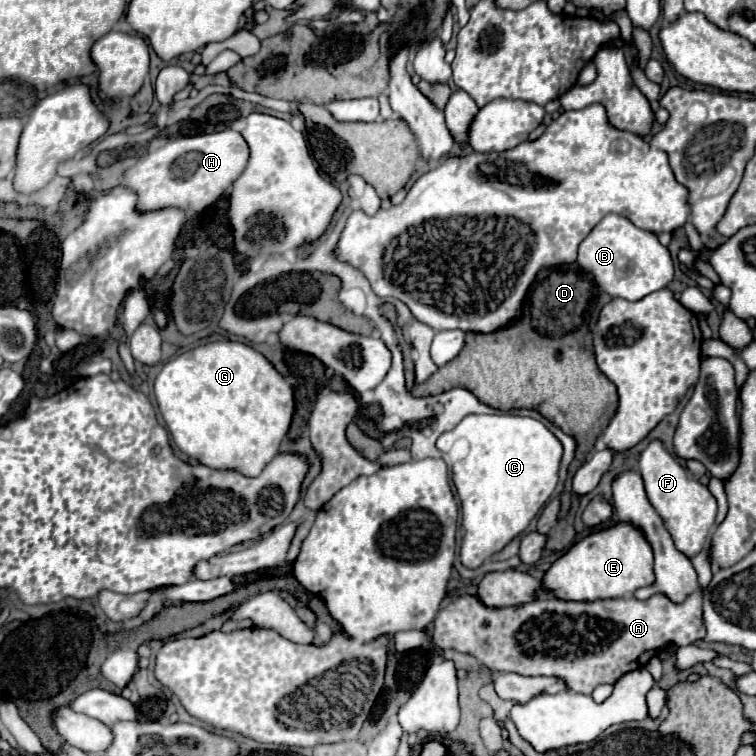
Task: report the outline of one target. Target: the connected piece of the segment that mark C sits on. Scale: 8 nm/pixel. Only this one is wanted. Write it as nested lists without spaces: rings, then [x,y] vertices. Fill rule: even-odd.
[[[471,414],[463,418],[453,430],[445,432],[437,440],[437,448],[441,452],[449,452],[457,440],[469,442],[469,454],[453,464],[453,482],[461,500],[461,518],[465,528],[465,540],[461,544],[461,562],[467,568],[477,568],[489,556],[501,552],[515,536],[519,536],[541,506],[549,500],[557,486],[563,446],[539,420],[527,416],[513,414],[495,414],[495,416],[479,416]]]

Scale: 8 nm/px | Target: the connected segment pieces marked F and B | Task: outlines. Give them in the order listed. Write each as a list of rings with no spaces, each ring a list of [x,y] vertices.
[[[651,440],[649,446],[639,456],[639,472],[645,482],[645,490],[649,496],[649,502],[663,518],[669,534],[673,536],[673,542],[679,552],[685,556],[695,556],[707,546],[711,528],[715,526],[717,516],[717,502],[699,480],[691,478],[691,474],[679,464],[675,456],[671,456],[661,440]]]
[[[607,214],[579,244],[577,264],[593,276],[599,292],[613,298],[639,300],[649,292],[665,288],[673,280],[673,260],[669,250],[659,244],[657,236],[637,228],[627,218],[617,214]]]

